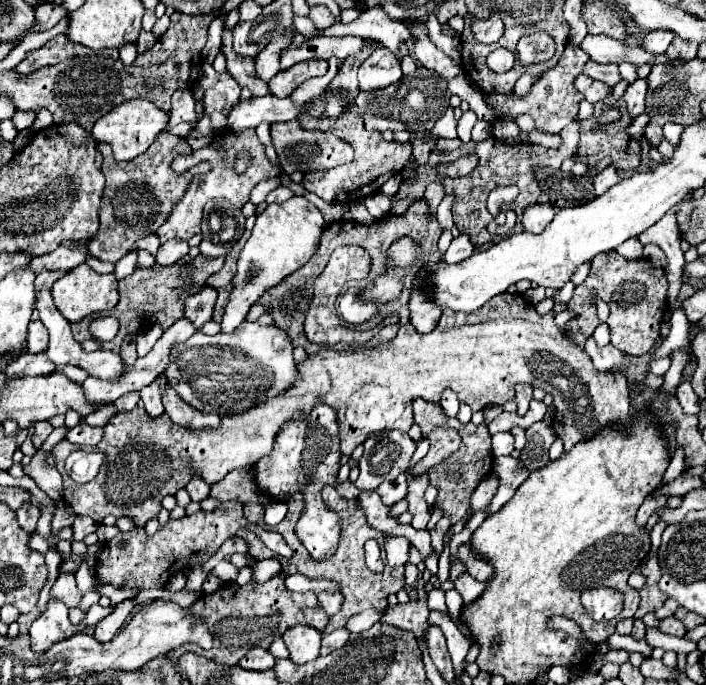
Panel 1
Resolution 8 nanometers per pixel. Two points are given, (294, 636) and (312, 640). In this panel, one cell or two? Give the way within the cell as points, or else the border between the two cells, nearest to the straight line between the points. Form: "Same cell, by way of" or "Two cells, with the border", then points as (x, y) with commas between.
Same cell, by way of (304, 639)

